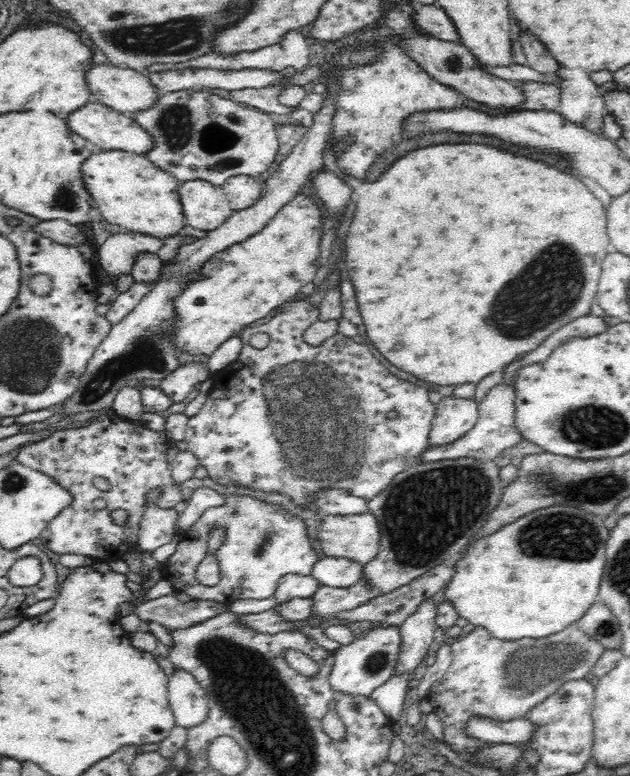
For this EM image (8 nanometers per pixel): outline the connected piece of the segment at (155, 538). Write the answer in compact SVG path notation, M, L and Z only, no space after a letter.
M160 507L158 512L144 513L137 545L144 547L147 551L154 551L168 544L172 536L178 534L176 533L178 518L180 518L180 512L174 510L174 507L169 509Z

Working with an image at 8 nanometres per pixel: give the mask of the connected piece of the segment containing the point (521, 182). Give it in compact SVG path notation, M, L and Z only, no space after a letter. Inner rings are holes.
M438 144L438 146L426 146L426 148L418 148L408 152L404 158L396 160L376 182L372 184L362 184L356 188L356 196L354 196L356 204L354 204L354 220L350 226L350 232L346 236L346 250L344 250L344 260L348 266L348 272L354 280L356 292L358 292L358 304L362 310L366 333L371 339L372 344L376 344L377 350L384 354L385 359L390 363L394 362L394 366L402 369L406 373L415 375L416 377L438 385L458 385L466 382L478 383L482 378L489 373L496 371L499 368L509 365L517 355L527 353L535 349L540 342L546 339L550 332L556 332L556 328L560 329L564 325L574 321L591 312L591 306L597 297L597 287L601 278L603 262L606 255L612 251L612 244L609 240L607 227L607 210L604 208L602 200L588 188L588 184L584 184L584 180L578 176L578 172L561 166L560 164L552 164L547 159L536 159L535 156L520 155L519 153L508 152L496 146L488 146L488 144ZM510 286L510 296L502 296L498 298L506 288Z

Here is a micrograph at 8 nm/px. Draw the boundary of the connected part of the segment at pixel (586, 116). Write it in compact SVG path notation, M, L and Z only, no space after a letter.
M560 66L560 68L557 68L555 70L554 74L558 76L557 86L561 89L561 102L560 102L559 112L561 112L566 118L570 119L571 121L574 121L578 124L583 124L584 127L588 127L589 129L598 131L601 134L601 131L599 130L599 120L601 116L604 114L604 112L606 112L605 102L603 99L603 95L600 94L600 86L598 86L598 84L596 84L596 82L592 80L592 76L590 76L590 73L587 73L586 70L584 70L584 68L580 68L580 70L576 70L576 68L568 68L568 66Z

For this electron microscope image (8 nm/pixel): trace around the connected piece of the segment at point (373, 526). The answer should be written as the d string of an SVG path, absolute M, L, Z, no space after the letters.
M370 510L348 516L326 515L316 533L325 555L342 556L366 564L374 560L380 552L380 523L375 513Z

